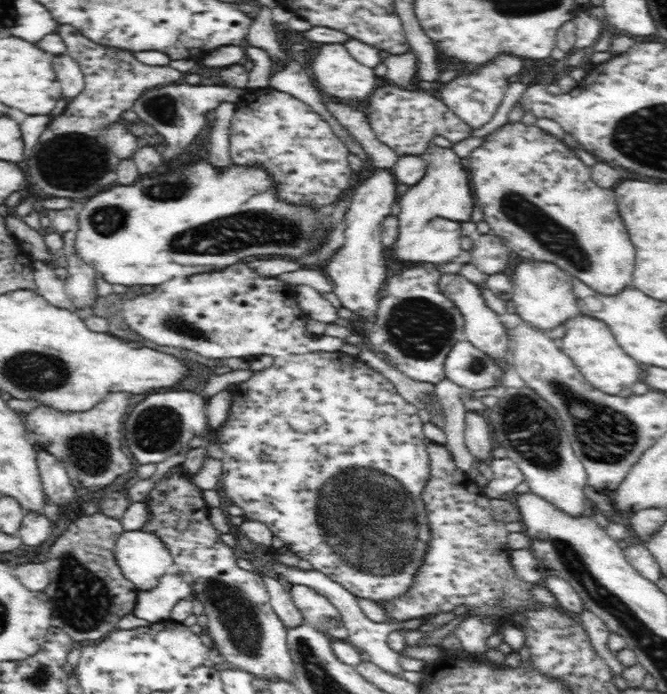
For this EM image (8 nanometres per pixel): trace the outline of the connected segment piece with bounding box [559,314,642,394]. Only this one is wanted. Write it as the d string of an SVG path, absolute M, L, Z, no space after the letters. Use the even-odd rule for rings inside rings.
M579 314L570 319L566 334L561 338L559 345L562 352L565 352L577 366L583 378L592 387L604 390L606 394L620 394L624 388L638 382L638 378L642 376L641 365L622 350L610 327L592 316Z

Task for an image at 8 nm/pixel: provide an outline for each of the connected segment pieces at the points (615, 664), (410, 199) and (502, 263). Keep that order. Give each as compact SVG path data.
M583 608L583 612L578 616L579 620L586 627L588 635L590 635L590 641L593 647L596 649L597 655L602 656L602 659L606 661L606 665L610 667L610 671L614 675L622 675L626 667L619 658L617 658L616 651L613 651L608 646L608 640L610 637L610 629L607 628L604 620L598 619L598 616L590 612L590 609Z
M433 143L422 154L426 163L426 174L414 185L408 188L403 196L398 198L400 204L399 235L396 241L396 260L420 264L424 268L432 268L436 264L450 262L460 252L460 234L456 230L443 230L434 226L434 218L445 218L452 222L470 222L474 212L474 196L470 189L470 177L462 168L461 159L453 149L440 148Z
M482 234L480 240L474 242L472 248L472 262L486 274L498 274L504 272L510 260L510 250L498 242L496 236Z

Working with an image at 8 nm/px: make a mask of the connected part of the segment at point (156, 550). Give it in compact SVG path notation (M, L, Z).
M125 530L116 542L114 558L116 558L123 575L135 584L138 591L152 590L164 573L179 572L175 559L169 548L166 547L164 540L158 535L154 535L154 532Z

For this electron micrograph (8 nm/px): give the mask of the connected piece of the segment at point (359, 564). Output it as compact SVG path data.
M342 350L309 352L298 356L294 354L288 358L286 366L270 366L266 370L254 372L250 380L246 380L244 384L238 384L232 396L234 396L234 402L232 402L228 420L216 430L220 447L224 450L224 458L221 460L222 490L230 498L231 504L240 506L246 518L267 524L273 534L282 538L284 544L288 544L288 548L296 556L308 560L315 571L323 572L332 580L339 582L346 590L356 594L356 597L390 600L404 595L409 585L413 584L418 566L424 562L426 548L430 548L430 524L426 524L426 508L422 508L422 490L430 478L427 451L429 441L424 434L424 425L418 415L417 407L406 402L394 383L381 372L372 370L370 365L362 362L357 355L348 354Z

